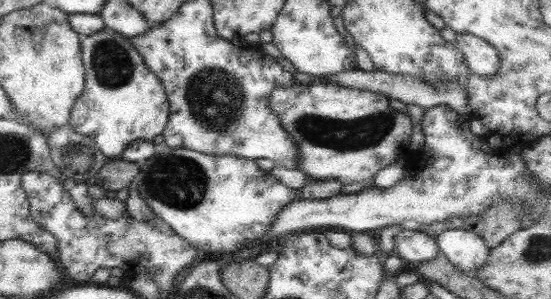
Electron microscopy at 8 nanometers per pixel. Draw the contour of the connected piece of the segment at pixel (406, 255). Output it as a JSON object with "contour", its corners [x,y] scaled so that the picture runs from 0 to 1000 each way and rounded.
{"contour":[[[731,763],[728,776],[717,783],[713,796],[717,809],[717,836],[713,849],[721,849],[735,883],[742,876],[775,876],[786,870],[797,843],[789,823],[789,796],[757,776],[753,763]]]}

